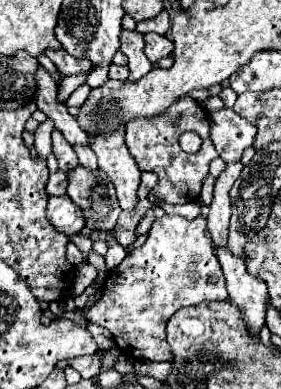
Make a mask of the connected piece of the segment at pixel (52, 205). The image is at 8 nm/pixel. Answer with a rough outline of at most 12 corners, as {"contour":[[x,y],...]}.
{"contour":[[51,196],[47,220],[73,236],[85,226],[83,212],[67,196]]}

